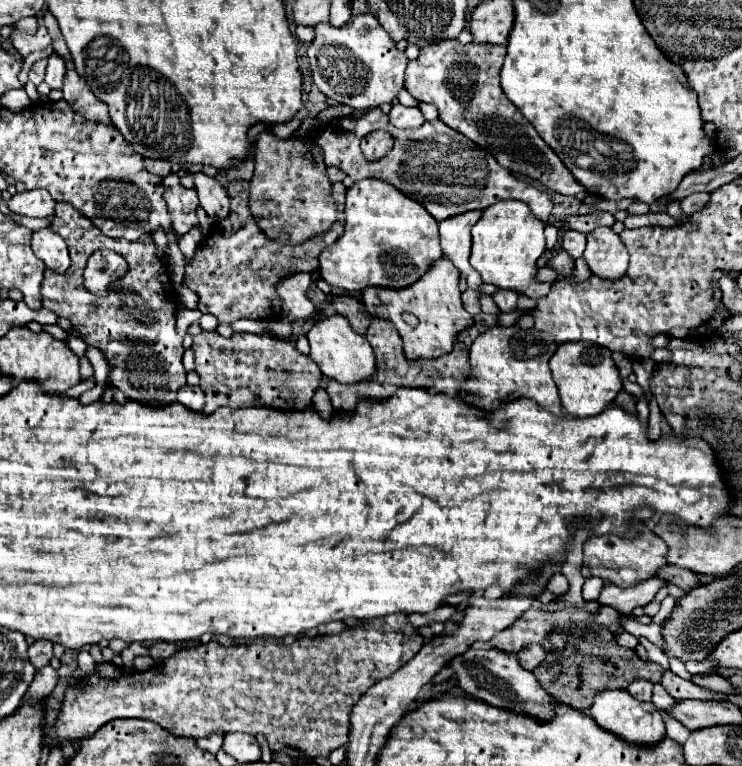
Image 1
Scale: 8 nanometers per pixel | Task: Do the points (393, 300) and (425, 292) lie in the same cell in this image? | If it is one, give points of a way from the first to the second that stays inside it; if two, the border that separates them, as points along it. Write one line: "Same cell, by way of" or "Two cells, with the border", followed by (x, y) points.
Same cell, by way of (396, 301), (416, 306), (421, 296)

